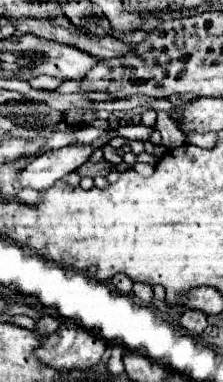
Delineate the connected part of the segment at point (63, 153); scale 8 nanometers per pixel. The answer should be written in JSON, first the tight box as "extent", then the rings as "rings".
{"extent":[16,138,108,190],"rings":[[[100,138],[94,144],[48,150],[42,156],[34,158],[32,162],[24,164],[16,174],[16,182],[20,184],[20,188],[44,190],[52,186],[56,180],[60,180],[64,174],[82,166],[88,160],[88,156],[94,152],[94,148],[102,148],[104,144],[108,144],[108,138]]]}

